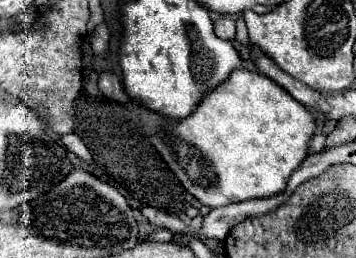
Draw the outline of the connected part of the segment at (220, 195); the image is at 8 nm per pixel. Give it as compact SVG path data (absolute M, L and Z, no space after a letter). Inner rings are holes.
M247 69L233 71L233 75L229 75L225 83L219 83L213 91L209 91L209 95L205 95L205 99L201 99L201 103L185 119L169 119L137 105L135 101L131 101L131 97L127 97L121 81L113 73L103 73L99 77L99 89L107 99L121 103L131 113L135 113L153 149L171 167L183 187L207 207L221 207L227 203L281 193L287 187L287 179L293 169L307 157L307 145L315 131L315 119L301 103L297 103L287 91L283 91L281 85L277 85L269 77Z

